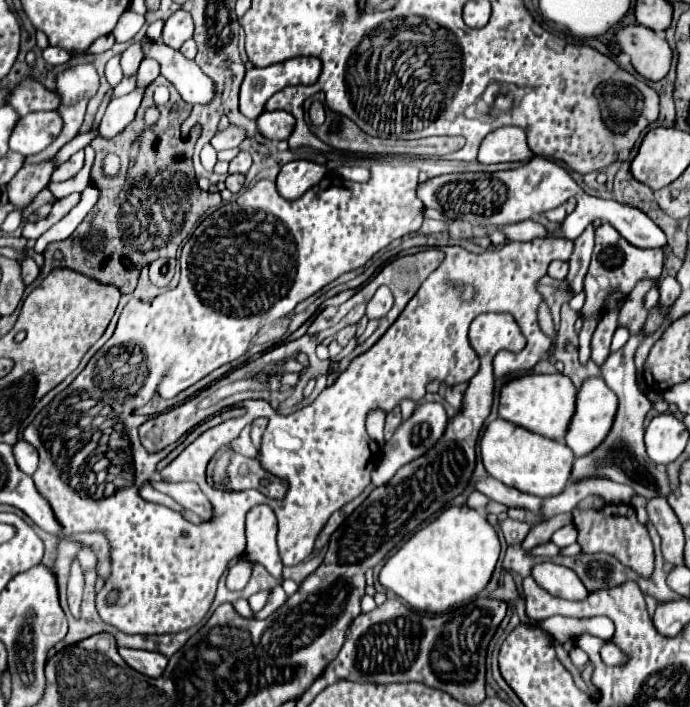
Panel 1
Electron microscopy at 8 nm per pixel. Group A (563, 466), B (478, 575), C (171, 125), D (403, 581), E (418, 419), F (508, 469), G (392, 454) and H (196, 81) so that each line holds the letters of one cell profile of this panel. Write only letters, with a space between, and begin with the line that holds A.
A F
B D
C
E G
H

